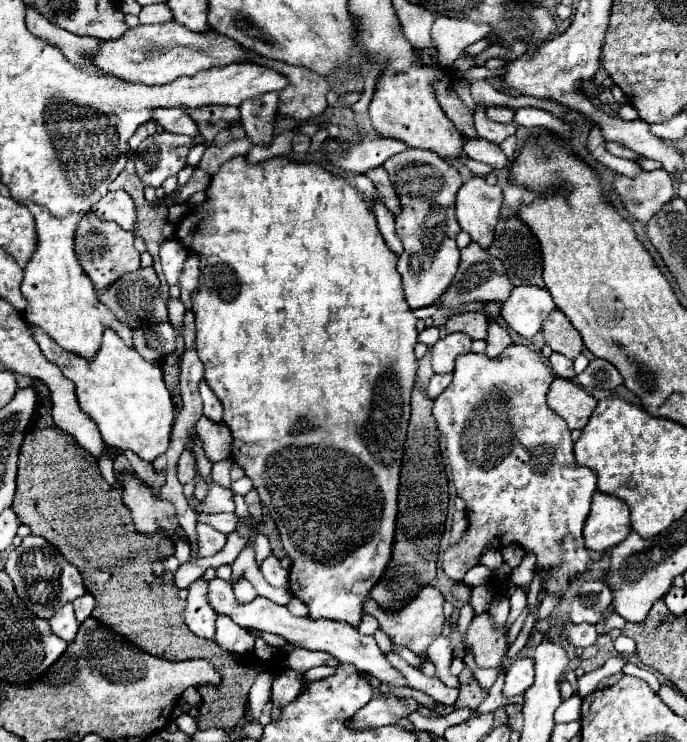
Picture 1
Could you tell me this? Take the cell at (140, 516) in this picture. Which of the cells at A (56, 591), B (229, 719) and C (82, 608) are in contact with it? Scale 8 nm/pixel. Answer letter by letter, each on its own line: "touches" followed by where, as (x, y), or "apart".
A: apart
B: touches (132, 517)
C: apart

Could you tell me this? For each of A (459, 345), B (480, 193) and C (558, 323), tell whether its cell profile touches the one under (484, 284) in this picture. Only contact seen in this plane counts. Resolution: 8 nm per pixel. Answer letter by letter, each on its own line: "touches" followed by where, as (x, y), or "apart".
A: apart
B: touches (478, 243)
C: apart

